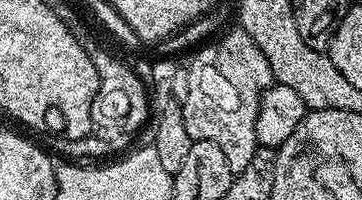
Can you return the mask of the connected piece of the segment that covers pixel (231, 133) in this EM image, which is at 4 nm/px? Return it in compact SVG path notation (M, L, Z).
M239 27L230 28L222 32L216 39L202 44L192 54L193 62L187 65L189 78L187 79L187 95L180 102L183 111L183 124L187 126L187 135L195 141L210 141L223 151L227 159L227 167L236 175L242 173L251 163L251 159L258 151L257 136L255 135L255 119L259 115L261 95L274 84L273 72L259 47L255 47L255 39L247 35Z

